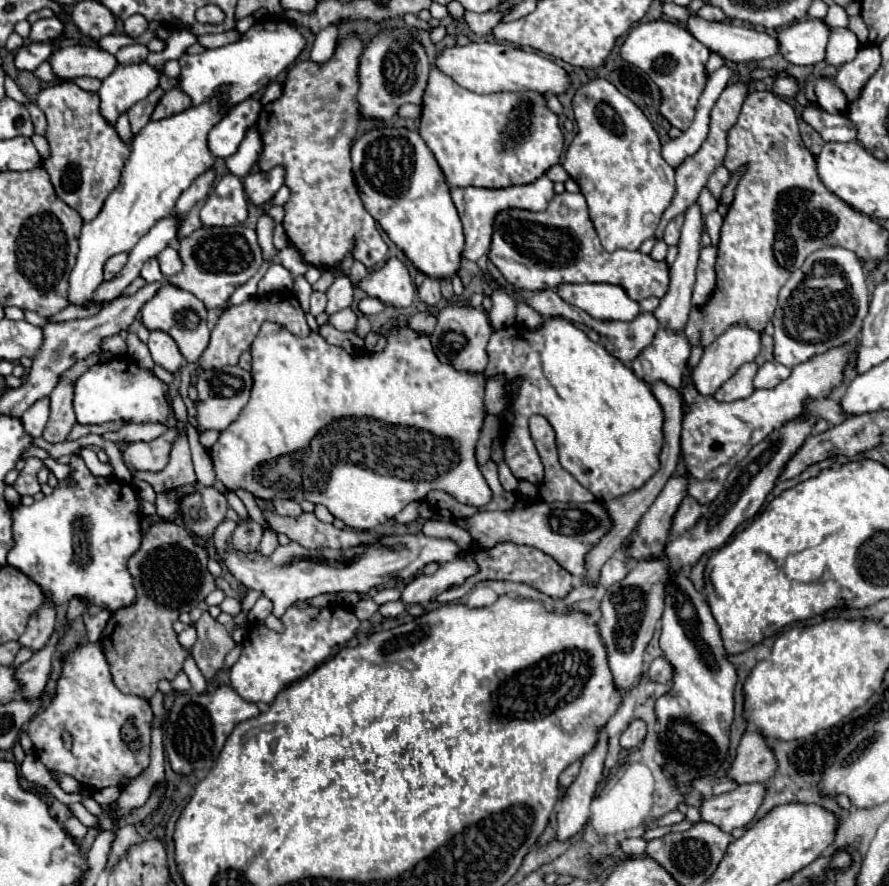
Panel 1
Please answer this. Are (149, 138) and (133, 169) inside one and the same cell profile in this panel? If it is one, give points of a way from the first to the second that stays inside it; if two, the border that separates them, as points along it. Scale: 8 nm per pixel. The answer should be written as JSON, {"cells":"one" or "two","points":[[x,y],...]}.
{"cells":"one","points":[[141,153]]}

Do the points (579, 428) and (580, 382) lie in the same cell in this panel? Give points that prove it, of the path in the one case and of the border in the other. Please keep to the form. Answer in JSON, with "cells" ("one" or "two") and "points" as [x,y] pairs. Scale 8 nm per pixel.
{"cells":"one","points":[[586,405]]}

